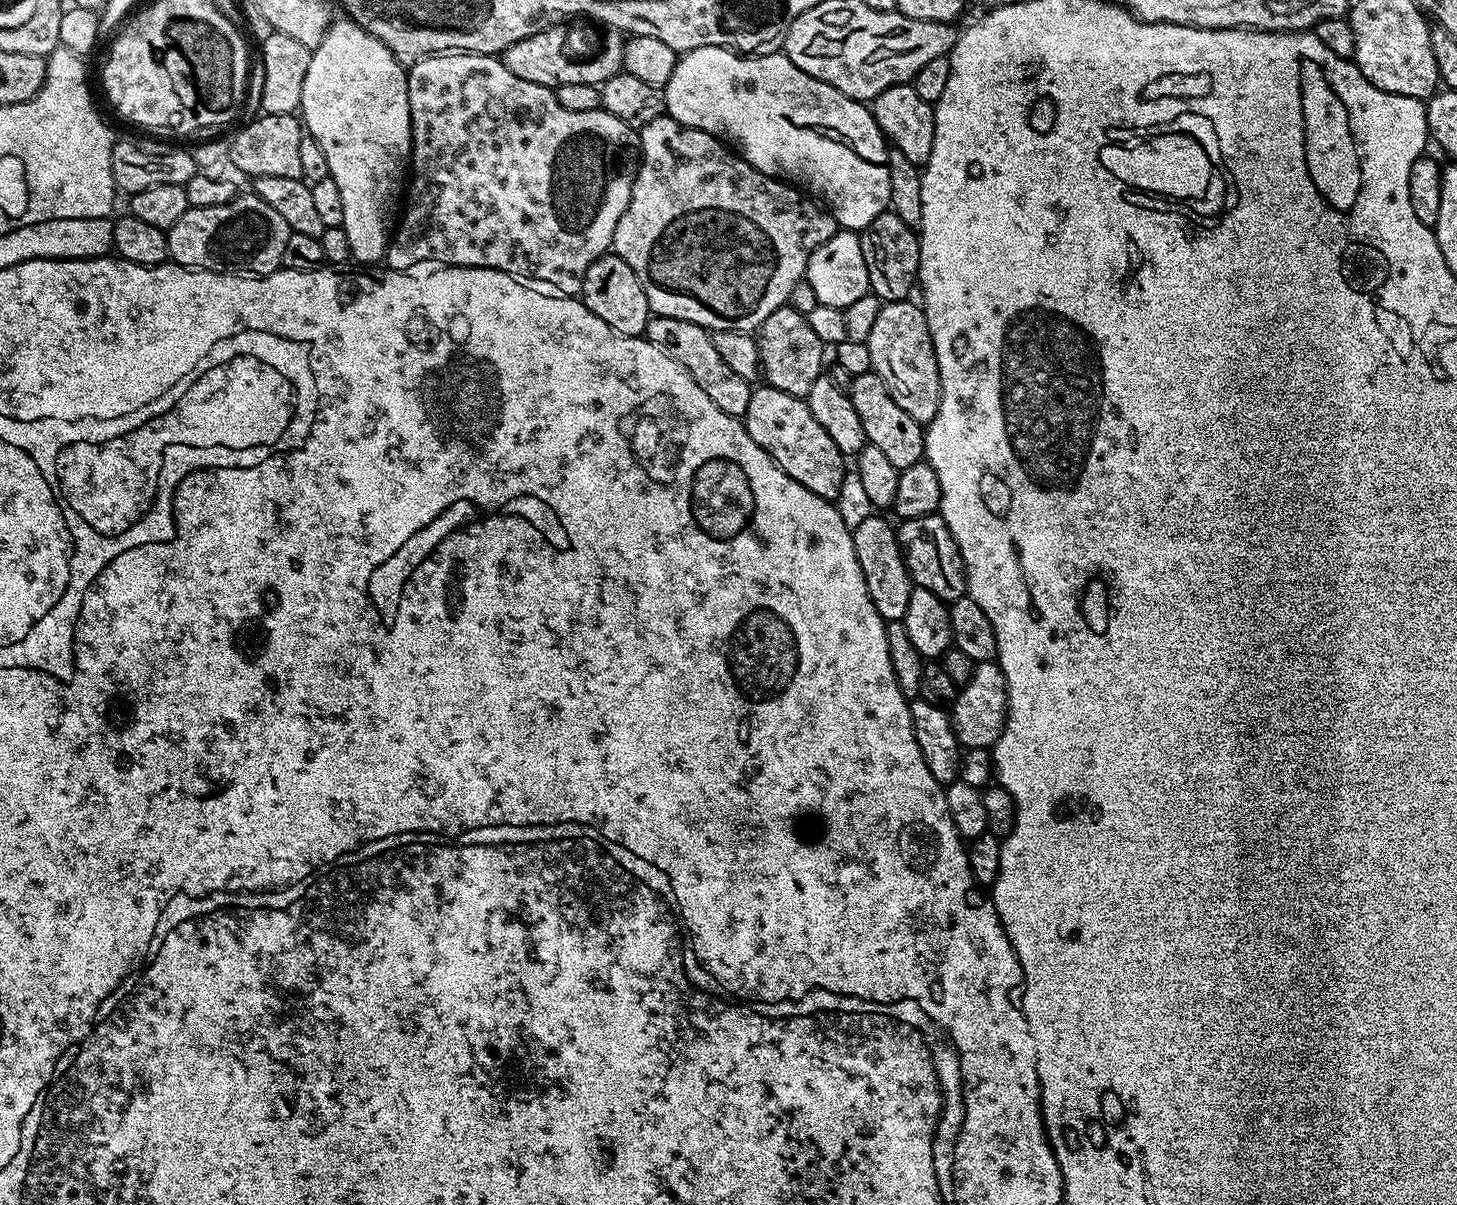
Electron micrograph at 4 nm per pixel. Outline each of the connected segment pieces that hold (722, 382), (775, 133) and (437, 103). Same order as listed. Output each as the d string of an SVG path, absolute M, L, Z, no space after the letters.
M653 315L648 321L644 336L654 346L658 346L658 350L662 350L662 354L674 358L674 362L678 362L684 367L690 374L690 378L694 378L694 382L698 382L698 386L702 386L706 398L710 398L710 402L714 402L714 406L718 406L718 410L722 410L722 414L730 414L737 418L744 417L750 406L750 398L754 391L753 385L746 378L741 378L718 355L718 350L715 349L712 342L712 332L709 329L698 326L694 322Z
M702 46L698 50L683 53L677 59L674 74L670 74L670 82L664 85L662 91L667 115L673 116L682 126L702 130L738 150L739 155L743 156L745 162L750 166L754 166L762 174L774 176L778 180L785 181L805 193L811 194L817 201L826 205L841 229L859 233L866 226L870 226L870 222L874 222L874 218L878 218L878 214L882 214L888 208L888 199L890 198L889 145L884 139L884 133L881 132L878 122L872 116L871 107L859 100L851 100L834 86L830 86L826 82L798 70L798 66L794 66L794 62L790 62L788 56L783 54L745 56L739 52L731 52L718 46Z
M446 52L427 56L407 69L410 94L410 118L412 119L412 158L410 183L402 204L402 215L388 243L387 259L396 268L411 264L414 260L442 259L459 261L462 268L493 268L506 274L520 272L540 279L552 280L564 291L580 289L586 270L599 256L612 247L618 218L626 210L632 193L636 169L640 166L640 138L637 129L626 126L614 114L595 108L589 112L566 110L558 102L555 91L538 82L525 82L511 70L506 70L503 59L496 56L479 56L476 52Z

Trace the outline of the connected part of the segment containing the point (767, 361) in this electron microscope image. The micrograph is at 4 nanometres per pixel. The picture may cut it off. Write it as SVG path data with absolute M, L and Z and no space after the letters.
M787 306L774 310L766 322L762 322L758 329L756 345L760 351L760 370L767 387L777 388L791 396L807 397L810 386L820 375L824 364L824 352L826 346L810 330L810 322L807 316L798 310Z

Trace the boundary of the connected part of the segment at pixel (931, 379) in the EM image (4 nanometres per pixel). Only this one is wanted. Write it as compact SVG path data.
M911 299L881 303L878 319L870 329L866 343L870 350L872 371L880 375L882 382L886 382L886 390L890 390L894 402L898 402L898 406L902 406L902 410L906 410L906 414L910 414L914 422L926 426L934 418L934 414L940 412L940 375L938 374L940 363L934 354L934 342L930 338L930 326L924 317L924 309L919 303L912 303Z

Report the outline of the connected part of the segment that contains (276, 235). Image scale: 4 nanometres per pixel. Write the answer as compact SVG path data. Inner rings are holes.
M238 194L230 202L224 202L222 206L202 206L201 208L193 208L189 206L186 214L182 214L182 218L178 218L178 222L174 222L172 228L167 229L168 234L168 254L173 264L181 264L187 268L201 268L207 272L231 272L233 274L251 274L254 276L269 276L272 272L277 271L282 265L282 250L286 250L286 238L290 238L292 232L286 226L286 218L281 218L276 211L267 202L262 202L262 198L258 198L255 194Z

